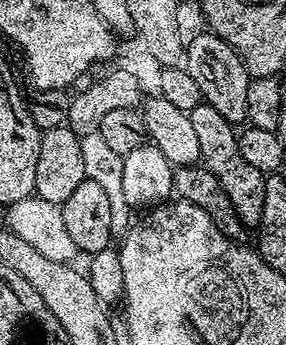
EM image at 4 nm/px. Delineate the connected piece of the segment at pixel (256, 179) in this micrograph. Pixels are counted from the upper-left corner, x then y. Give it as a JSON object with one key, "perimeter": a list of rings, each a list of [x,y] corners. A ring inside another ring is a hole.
{"perimeter":[[[202,104],[190,111],[190,124],[194,124],[194,132],[200,149],[200,162],[222,184],[222,192],[230,196],[230,204],[234,204],[234,212],[238,212],[240,223],[246,228],[259,227],[264,207],[264,179],[266,175],[250,163],[238,152],[238,130],[233,123],[220,115],[215,108]]]}

